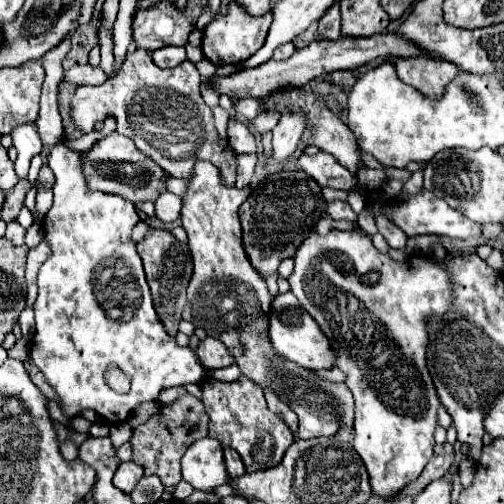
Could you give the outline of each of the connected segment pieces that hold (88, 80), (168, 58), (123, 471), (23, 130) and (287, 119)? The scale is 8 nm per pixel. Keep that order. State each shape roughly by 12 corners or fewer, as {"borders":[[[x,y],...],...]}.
{"borders":[[[76,65],[62,80],[82,85],[100,85],[108,77],[100,66]],[[182,46],[158,48],[152,60],[160,68],[174,68],[186,60]],[[122,462],[114,474],[114,486],[132,492],[144,476],[142,466]],[[36,124],[10,132],[18,150],[14,170],[26,178],[32,156],[42,152]],[[284,112],[272,130],[274,162],[294,154],[306,114]]]}

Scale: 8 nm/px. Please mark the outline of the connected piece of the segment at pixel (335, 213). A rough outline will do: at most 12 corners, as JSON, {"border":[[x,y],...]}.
{"border":[[346,200],[328,202],[326,212],[334,220],[356,222]]}

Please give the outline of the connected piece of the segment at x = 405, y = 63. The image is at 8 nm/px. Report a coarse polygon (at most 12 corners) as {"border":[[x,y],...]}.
{"border":[[394,58],[402,82],[440,98],[458,66],[434,58]]}

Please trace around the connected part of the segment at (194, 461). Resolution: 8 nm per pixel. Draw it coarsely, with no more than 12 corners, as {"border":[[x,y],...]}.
{"border":[[194,442],[182,456],[182,478],[212,492],[230,482],[222,446]]}

